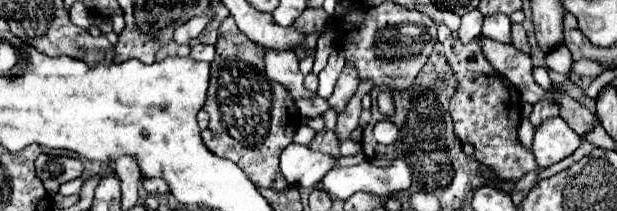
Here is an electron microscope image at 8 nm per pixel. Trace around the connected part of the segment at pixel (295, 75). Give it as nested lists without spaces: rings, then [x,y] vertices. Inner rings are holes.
[[[266,50],[264,62],[266,62],[266,76],[270,80],[282,84],[294,100],[302,100],[302,98],[312,100],[316,96],[314,92],[308,92],[304,88],[304,76],[298,70],[298,58],[294,52]]]

